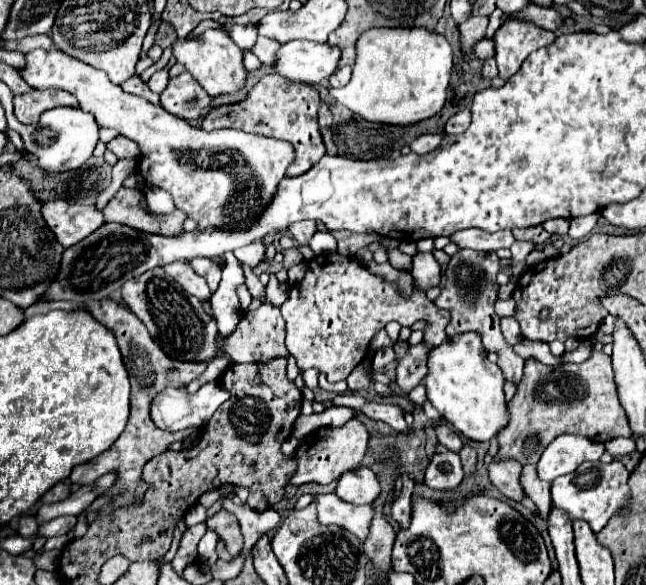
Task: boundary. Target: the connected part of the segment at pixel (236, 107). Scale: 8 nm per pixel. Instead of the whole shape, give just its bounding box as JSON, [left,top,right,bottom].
[203,75,325,177]

